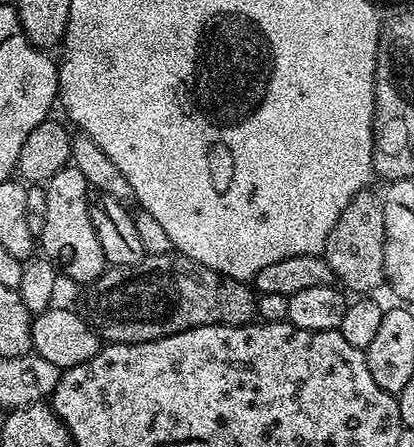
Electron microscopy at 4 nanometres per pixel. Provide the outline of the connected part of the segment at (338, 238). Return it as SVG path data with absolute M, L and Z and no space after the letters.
M368 188L366 190L362 190L357 196L353 196L353 200L349 200L349 204L345 208L345 212L341 212L341 216L337 220L337 224L333 224L333 228L329 232L329 236L327 237L327 244L325 247L325 257L327 262L331 266L331 270L334 271L336 279L341 283L348 291L356 290L354 293L359 296L367 296L370 295L372 292L371 290L375 290L380 285L381 287L384 285L385 279L383 277L383 269L385 268L385 208L383 207L383 200L382 197L377 193L374 194L374 189Z

